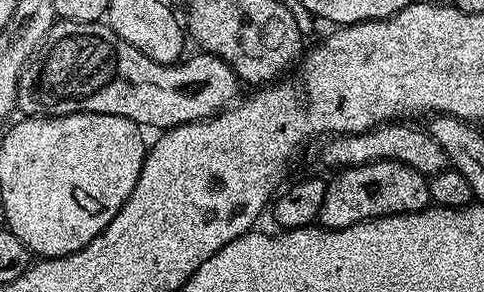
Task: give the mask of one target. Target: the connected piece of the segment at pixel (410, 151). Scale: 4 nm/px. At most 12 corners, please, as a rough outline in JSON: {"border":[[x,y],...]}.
{"border":[[388,122],[326,141],[335,166],[396,160],[425,177],[448,167],[430,131]]}

